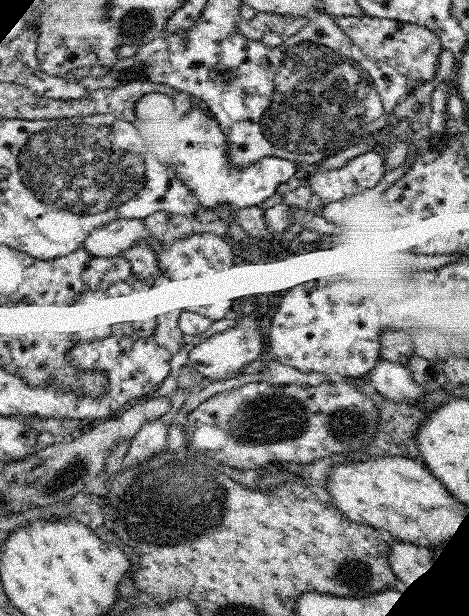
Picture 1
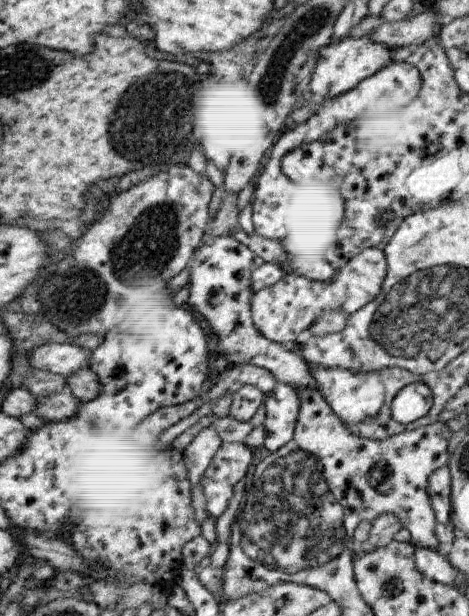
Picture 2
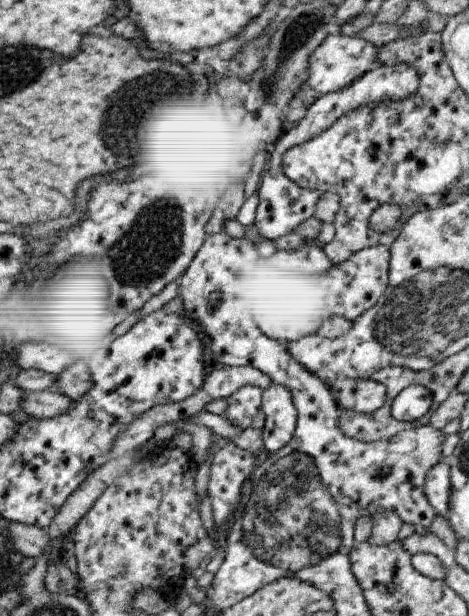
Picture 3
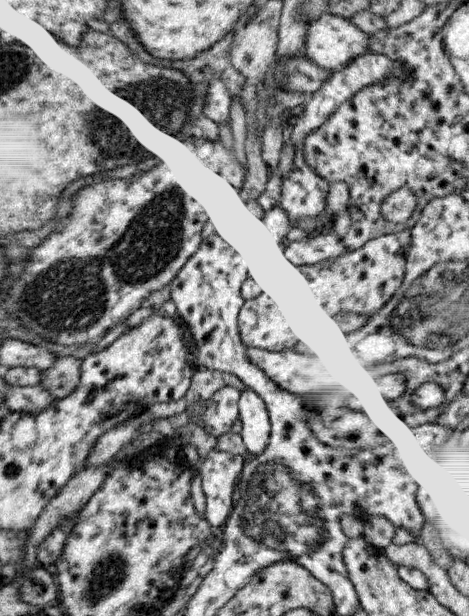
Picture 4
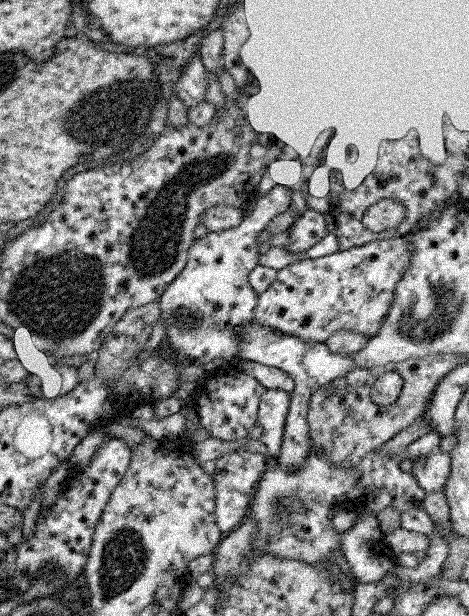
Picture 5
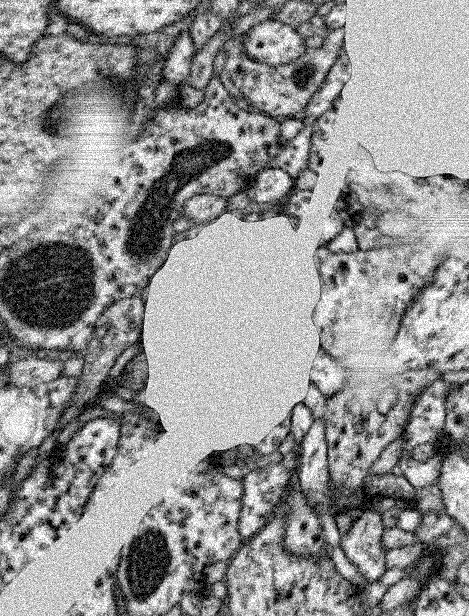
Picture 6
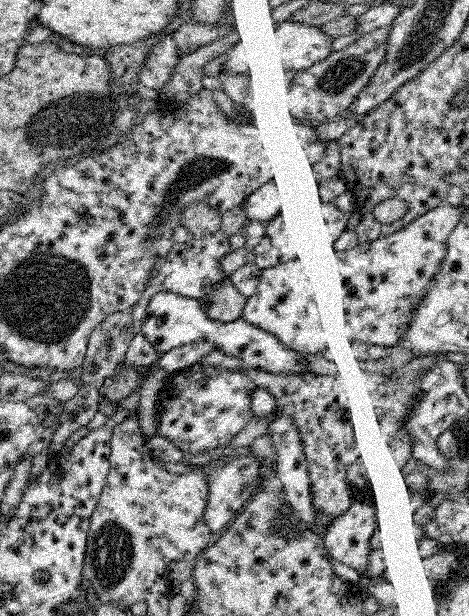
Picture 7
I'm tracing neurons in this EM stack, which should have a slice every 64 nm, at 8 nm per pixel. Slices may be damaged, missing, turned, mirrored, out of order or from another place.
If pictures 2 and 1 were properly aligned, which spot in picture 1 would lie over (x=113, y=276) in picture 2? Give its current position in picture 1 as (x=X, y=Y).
(x=311, y=420)

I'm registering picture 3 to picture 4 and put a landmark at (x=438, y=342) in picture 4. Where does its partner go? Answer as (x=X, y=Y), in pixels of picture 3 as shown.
(x=423, y=349)

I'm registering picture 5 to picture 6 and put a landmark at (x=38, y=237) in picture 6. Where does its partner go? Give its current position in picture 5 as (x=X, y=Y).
(x=41, y=246)

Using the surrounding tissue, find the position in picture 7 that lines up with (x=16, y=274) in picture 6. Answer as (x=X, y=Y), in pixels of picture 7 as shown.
(x=11, y=286)

